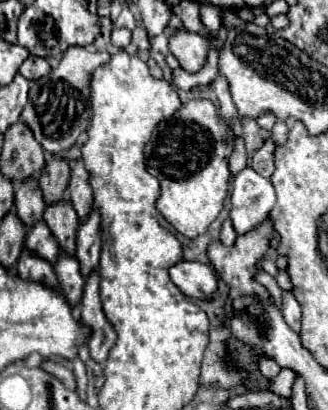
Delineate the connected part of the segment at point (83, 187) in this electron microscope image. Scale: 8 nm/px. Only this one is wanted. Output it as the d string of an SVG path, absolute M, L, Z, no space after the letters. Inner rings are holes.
M81 159L75 163L75 167L71 171L69 197L71 197L71 203L75 205L75 211L79 213L79 219L83 221L93 207L93 191L89 185L89 171L85 169Z

